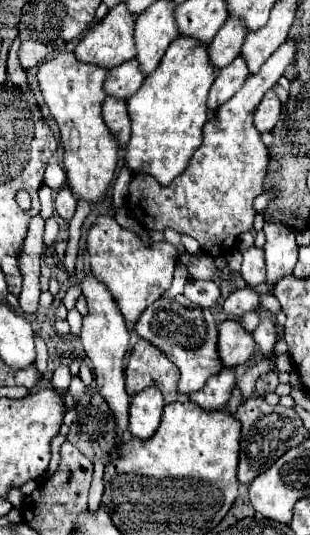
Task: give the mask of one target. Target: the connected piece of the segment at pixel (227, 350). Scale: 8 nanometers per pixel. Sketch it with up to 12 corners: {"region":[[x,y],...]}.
{"region":[[234,319],[218,325],[218,357],[238,367],[254,339]]}

